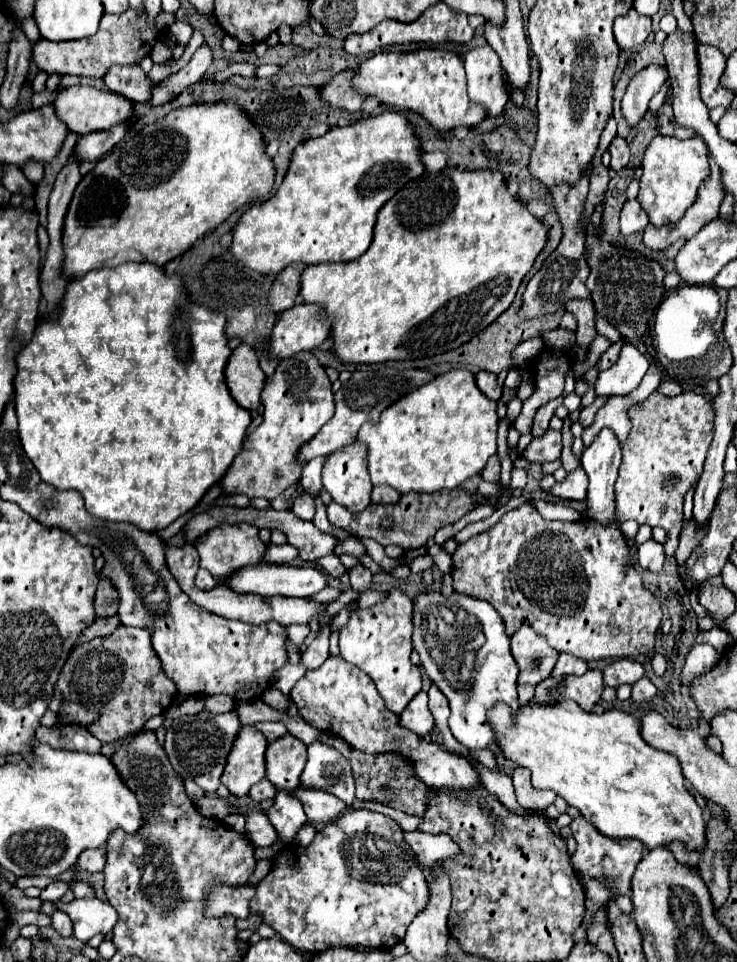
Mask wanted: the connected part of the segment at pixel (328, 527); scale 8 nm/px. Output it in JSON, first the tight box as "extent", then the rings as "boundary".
{"extent":[312,495,352,540],"boundary":[[[314,495],[314,502],[316,502],[316,514],[314,514],[312,522],[316,524],[316,528],[320,528],[322,532],[334,532],[334,534],[336,534],[336,536],[340,536],[342,540],[344,540],[344,538],[352,538],[352,536],[348,536],[348,534],[340,532],[338,528],[332,528],[332,524],[328,524],[328,518],[326,518],[326,512],[324,512],[324,506],[320,506],[319,495]]]}

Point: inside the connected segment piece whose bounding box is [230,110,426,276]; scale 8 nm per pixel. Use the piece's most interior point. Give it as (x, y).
(325, 210)

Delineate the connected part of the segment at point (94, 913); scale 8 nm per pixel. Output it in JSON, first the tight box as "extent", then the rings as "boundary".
{"extent":[55,898,118,942],"boundary":[[[82,898],[70,904],[58,900],[55,904],[72,918],[74,936],[82,942],[88,942],[96,934],[108,934],[118,920],[116,910],[108,902],[102,902],[98,898]]]}

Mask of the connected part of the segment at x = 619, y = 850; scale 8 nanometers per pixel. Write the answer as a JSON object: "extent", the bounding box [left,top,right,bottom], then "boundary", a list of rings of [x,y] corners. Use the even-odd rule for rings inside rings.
{"extent":[570,816,644,926],"boundary":[[[582,816],[572,820],[570,828],[572,828],[572,836],[578,842],[578,848],[572,856],[572,866],[582,872],[584,882],[586,882],[588,902],[586,902],[584,926],[588,926],[590,914],[600,912],[610,898],[620,896],[620,894],[626,894],[626,896],[630,894],[630,880],[632,880],[634,870],[636,870],[636,864],[640,862],[640,858],[644,854],[644,844],[636,838],[608,838],[608,836],[602,836]],[[574,828],[576,828],[576,834],[574,834]]]}

